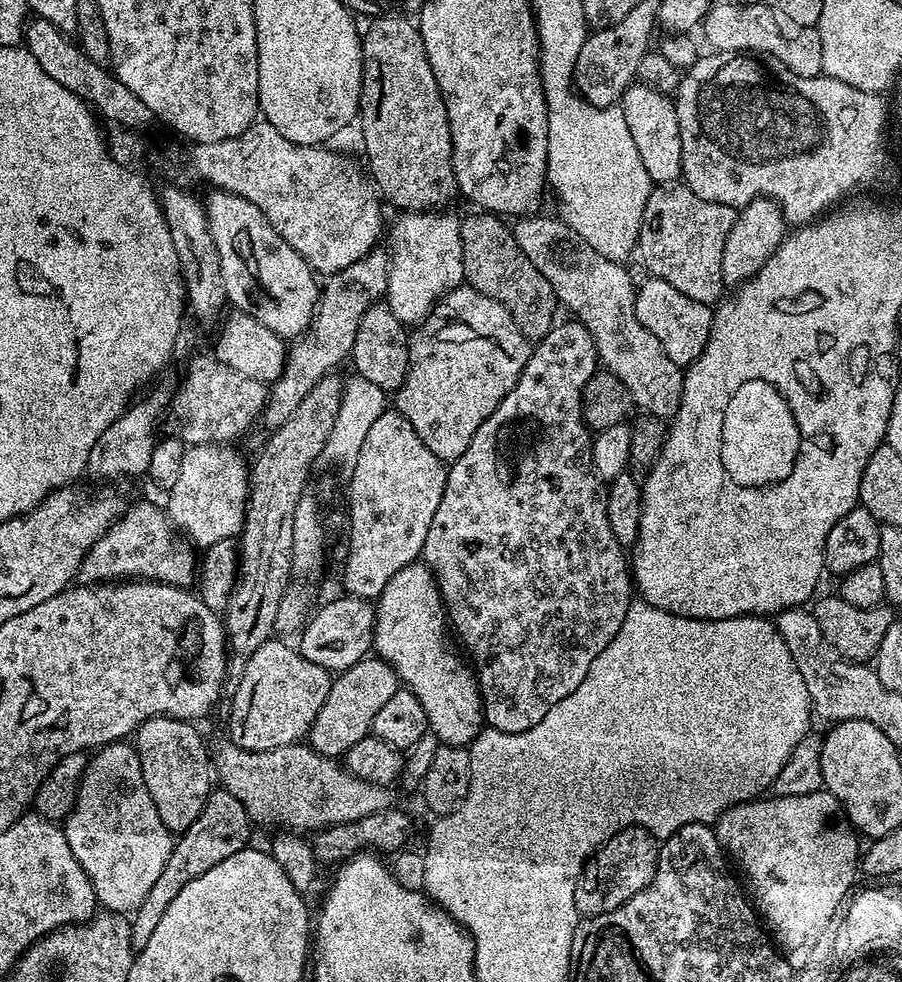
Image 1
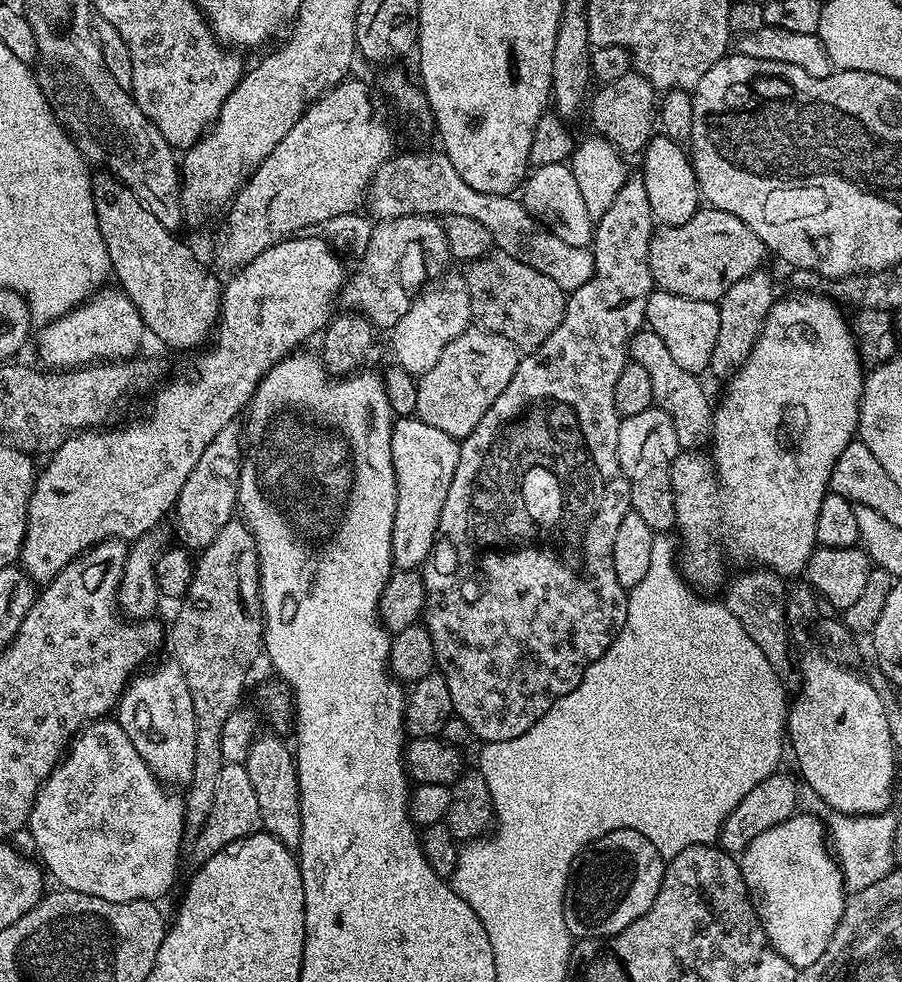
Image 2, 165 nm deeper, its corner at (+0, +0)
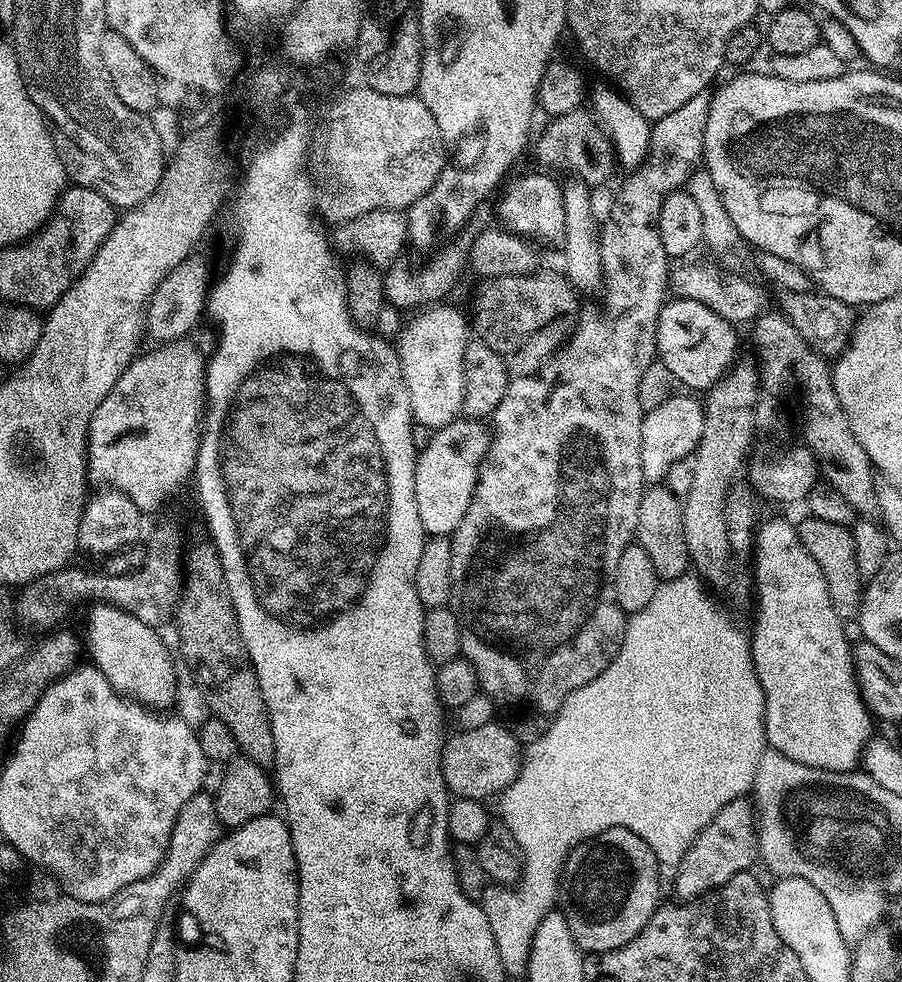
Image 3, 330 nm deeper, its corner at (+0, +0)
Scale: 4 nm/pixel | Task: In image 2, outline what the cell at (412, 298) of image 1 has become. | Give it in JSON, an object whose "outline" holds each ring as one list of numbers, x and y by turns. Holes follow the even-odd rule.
{"outline":[[452,272,441,280,434,280,412,301,410,310,406,310,406,314,402,314,402,318,398,318,398,322,390,329,395,363,413,378,419,378,426,370,430,370,430,366,442,358,442,350,446,350,446,346,450,346,450,342,454,342,454,338,458,338,458,334,465,332,473,323,467,279,461,273,459,276]]}

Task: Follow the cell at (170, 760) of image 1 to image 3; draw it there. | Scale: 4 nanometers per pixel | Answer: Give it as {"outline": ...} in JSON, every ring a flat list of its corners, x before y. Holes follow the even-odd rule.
{"outline":[[93,603,88,610,88,625,84,628,84,636,82,632,82,640,86,652,92,655,91,663,99,668,110,686,114,686,121,696,137,700,147,708,171,709,175,702,174,656,172,652,168,653,163,638,159,636,161,633,113,604]]}

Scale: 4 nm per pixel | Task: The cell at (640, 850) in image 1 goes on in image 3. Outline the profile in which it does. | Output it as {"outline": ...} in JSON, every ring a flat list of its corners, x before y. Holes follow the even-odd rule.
{"outline":[[611,828,602,834,591,836,568,853,562,873,562,911,570,926,570,934,574,934,581,952,595,954,618,950,618,946,626,946,626,942,639,934,642,926,650,922,662,903,660,871,662,865,656,859,654,850,650,850,648,843,638,838,638,834,625,828]]}

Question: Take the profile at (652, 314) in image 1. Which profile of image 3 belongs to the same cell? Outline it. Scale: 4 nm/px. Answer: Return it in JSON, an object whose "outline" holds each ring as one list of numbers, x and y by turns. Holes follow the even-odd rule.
{"outline":[[672,298,665,302,658,314,658,358,664,363,666,370,670,370,677,385,685,384,688,387,685,389,704,394,728,373,737,359,736,332,737,329,726,322,726,318,714,314,714,310,702,306,700,302]]}

